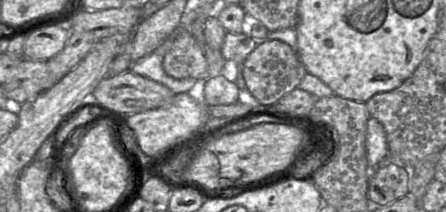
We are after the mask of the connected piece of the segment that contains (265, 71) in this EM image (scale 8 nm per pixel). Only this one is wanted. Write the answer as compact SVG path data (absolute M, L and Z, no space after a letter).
M266 39L247 56L241 65L241 73L246 88L254 98L263 106L274 106L281 98L298 88L307 71L296 49L284 42Z

